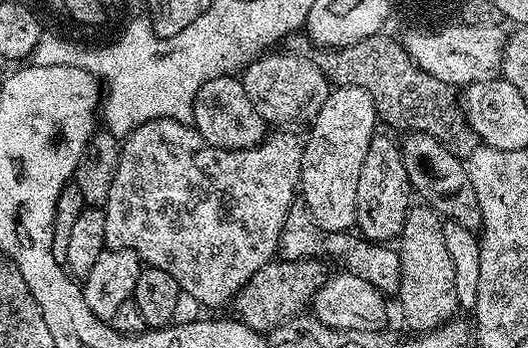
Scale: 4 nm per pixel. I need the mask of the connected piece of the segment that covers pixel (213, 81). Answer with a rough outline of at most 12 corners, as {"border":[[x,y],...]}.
{"border":[[210,78],[191,123],[207,144],[258,146],[266,122],[243,79]]}

